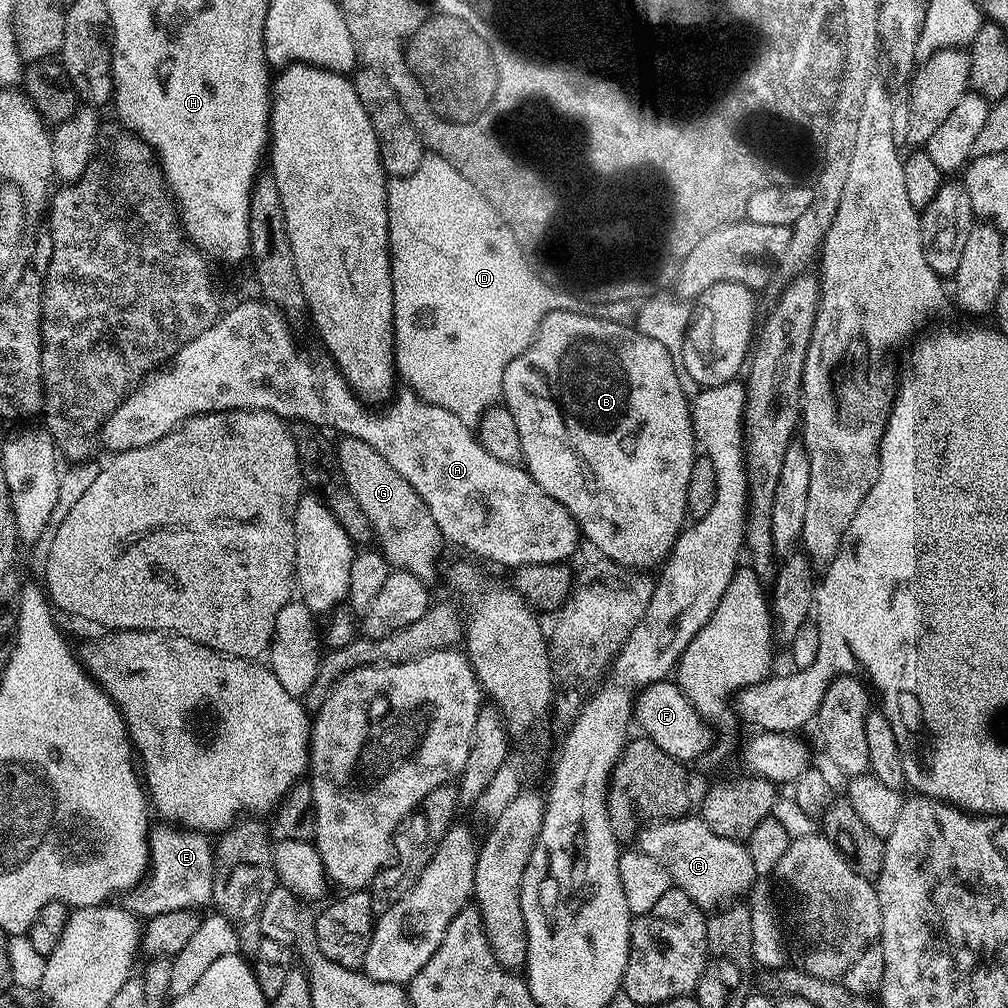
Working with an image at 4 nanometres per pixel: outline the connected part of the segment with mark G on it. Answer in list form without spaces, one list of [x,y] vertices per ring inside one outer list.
[[[340,436],[334,447],[336,461],[346,478],[346,486],[350,486],[350,494],[354,494],[354,502],[358,502],[366,518],[370,518],[375,543],[380,543],[377,544],[379,552],[393,569],[432,582],[436,576],[436,563],[440,560],[442,537],[426,502],[418,498],[414,486],[410,486],[410,482],[374,450],[374,446],[366,446],[366,442],[353,436]]]

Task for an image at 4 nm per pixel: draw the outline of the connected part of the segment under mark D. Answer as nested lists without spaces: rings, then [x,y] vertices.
[[[435,154],[425,155],[424,160],[409,176],[398,176],[387,181],[388,185],[388,251],[392,254],[392,289],[394,290],[394,338],[396,339],[396,371],[399,379],[404,379],[409,389],[421,400],[450,410],[462,422],[475,426],[480,416],[488,408],[497,407],[504,395],[504,375],[506,366],[525,352],[536,336],[538,326],[551,312],[558,312],[556,304],[564,300],[552,300],[552,287],[549,281],[538,275],[523,248],[516,243],[511,231],[496,211],[488,205],[482,193],[458,171],[449,160]]]

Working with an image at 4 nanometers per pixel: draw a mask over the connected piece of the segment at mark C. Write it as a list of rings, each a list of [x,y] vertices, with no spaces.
[[[685,814],[675,820],[657,820],[649,822],[638,833],[639,851],[650,854],[654,862],[661,863],[662,867],[670,874],[673,885],[680,888],[692,899],[699,908],[716,910],[749,891],[757,883],[758,877],[754,870],[754,862],[750,862],[747,847],[739,840],[722,838],[706,826],[706,822],[696,814]]]

